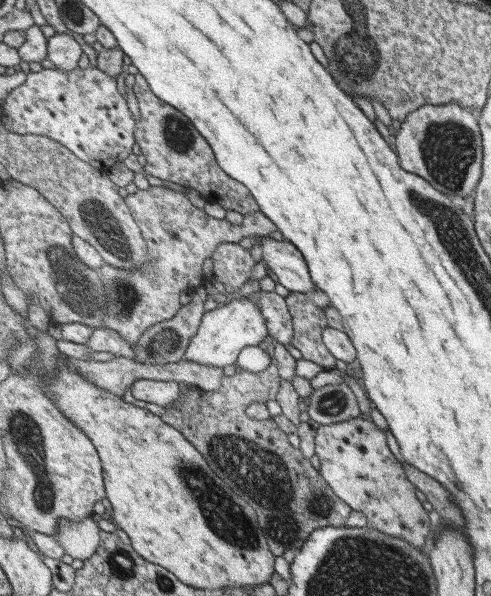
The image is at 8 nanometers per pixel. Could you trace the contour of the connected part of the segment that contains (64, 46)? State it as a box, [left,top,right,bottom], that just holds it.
[48,33,83,71]

